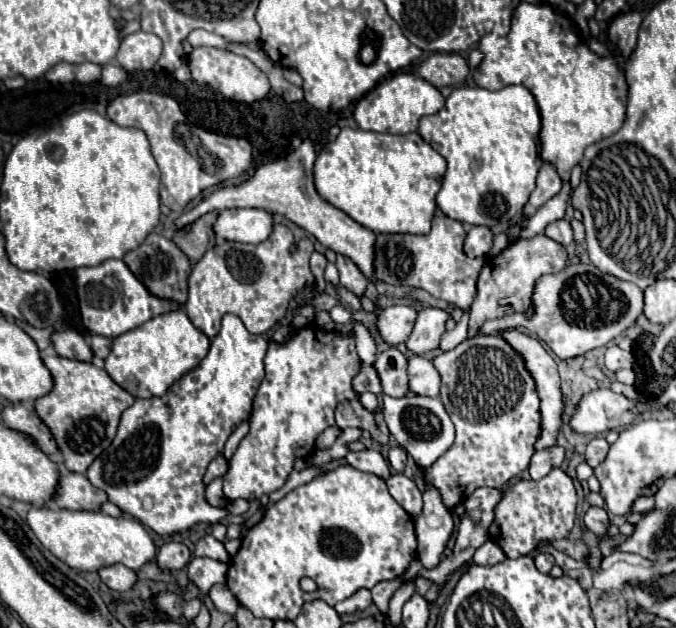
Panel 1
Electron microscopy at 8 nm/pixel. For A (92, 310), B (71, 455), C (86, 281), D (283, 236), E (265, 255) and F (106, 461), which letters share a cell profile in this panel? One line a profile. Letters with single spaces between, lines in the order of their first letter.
A C
B
D E
F

